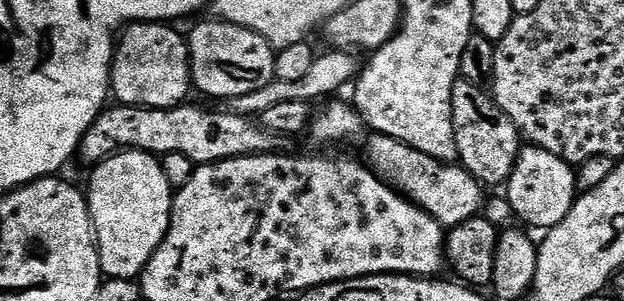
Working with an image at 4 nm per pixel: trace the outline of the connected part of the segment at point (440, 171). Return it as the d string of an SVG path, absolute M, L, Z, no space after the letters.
M374 134L369 138L364 160L370 171L401 192L407 200L419 204L428 215L442 223L443 229L460 226L483 211L488 199L487 193L482 193L485 192L484 186L461 163L443 164L391 136Z

